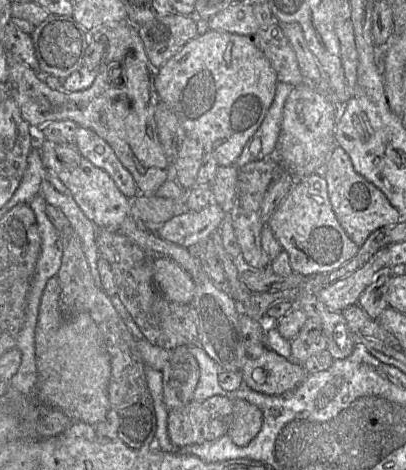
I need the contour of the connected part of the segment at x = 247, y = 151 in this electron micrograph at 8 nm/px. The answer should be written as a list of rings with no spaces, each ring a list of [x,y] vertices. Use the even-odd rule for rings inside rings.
[[[278,81],[273,101],[263,121],[246,142],[235,162],[237,168],[275,155],[281,133],[284,103],[292,88],[292,85]]]

